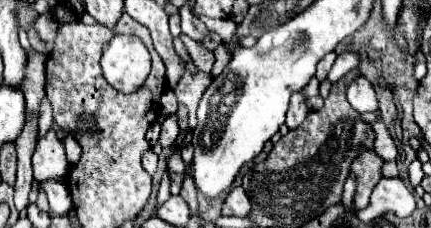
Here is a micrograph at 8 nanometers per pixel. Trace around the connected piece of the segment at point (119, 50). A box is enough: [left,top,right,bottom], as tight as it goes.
[102,36,150,94]

